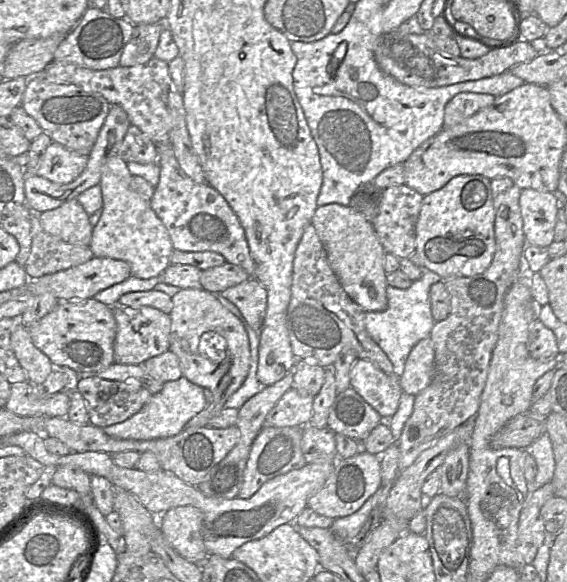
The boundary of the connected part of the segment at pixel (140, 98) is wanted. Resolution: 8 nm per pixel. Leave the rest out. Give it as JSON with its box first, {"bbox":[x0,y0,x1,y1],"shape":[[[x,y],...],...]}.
{"bbox":[30,61,172,145],"shape":[[[52,61],[44,70],[30,77],[57,84],[74,84],[87,92],[98,93],[110,104],[121,106],[127,113],[131,125],[138,127],[156,145],[168,144],[172,117],[165,104],[162,89],[146,64],[130,67],[118,65],[105,70],[91,70],[73,63]]]}

